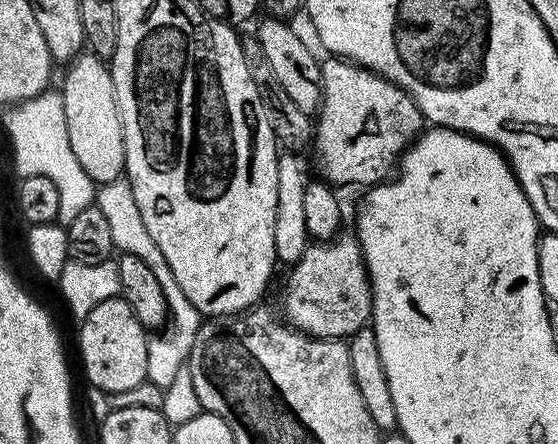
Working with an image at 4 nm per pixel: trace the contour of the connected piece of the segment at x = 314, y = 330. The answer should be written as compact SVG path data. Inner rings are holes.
M342 233L336 238L328 240L317 240L314 241L308 248L303 252L303 256L297 263L292 267L293 270L289 274L289 279L285 282L285 314L283 310L283 318L286 323L292 329L302 333L308 334L310 338L331 338L334 340L348 340L352 338L355 332L359 332L365 326L370 325L371 315L373 312L373 290L369 286L369 274L365 270L365 257L361 255L361 245L356 240L356 237L352 233Z

